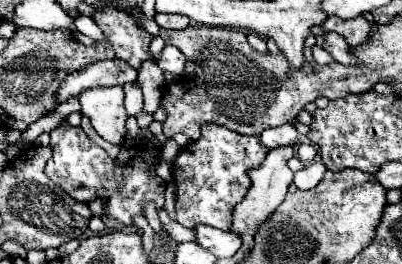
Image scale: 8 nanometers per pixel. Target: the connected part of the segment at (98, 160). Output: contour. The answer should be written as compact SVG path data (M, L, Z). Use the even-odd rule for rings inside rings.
M69 123L57 125L51 133L51 149L53 157L49 159L45 167L45 175L59 185L65 193L69 193L75 201L89 203L95 197L107 197L105 211L113 219L121 221L123 225L133 223L133 215L141 215L145 203L155 201L157 209L165 203L165 181L157 177L155 173L155 157L157 151L151 151L147 145L137 147L135 155L129 159L125 167L119 167L115 161L109 159L109 155L95 145L81 127L71 127Z

